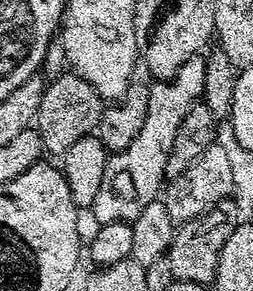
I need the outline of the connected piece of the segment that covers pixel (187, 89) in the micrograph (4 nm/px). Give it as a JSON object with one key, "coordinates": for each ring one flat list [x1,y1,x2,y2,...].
{"coordinates":[[197,55,186,59,170,80,153,80,149,84,150,103,146,107,146,123,142,123,142,131,138,131,130,147,109,156,106,172,102,174,102,187,98,187,98,195,94,195,90,213,97,226,119,221,130,223,142,215,142,207,161,196,166,181,166,159,170,159,170,147,174,147,174,134,178,132,186,111,203,98,205,75,204,57]]}

